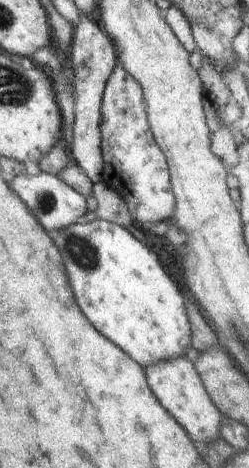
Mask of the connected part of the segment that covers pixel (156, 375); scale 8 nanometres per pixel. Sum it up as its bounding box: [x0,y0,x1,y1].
[142,357,221,445]

